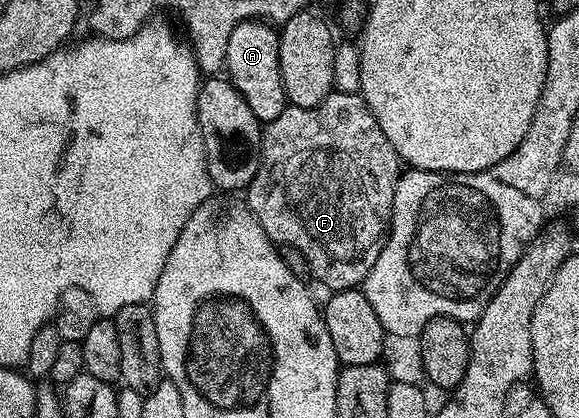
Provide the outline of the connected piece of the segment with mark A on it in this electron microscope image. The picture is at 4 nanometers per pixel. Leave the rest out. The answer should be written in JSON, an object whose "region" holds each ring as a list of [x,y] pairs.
{"region":[[[246,19],[237,25],[237,29],[233,29],[227,46],[225,75],[241,93],[241,97],[249,101],[249,109],[253,109],[260,124],[272,123],[288,106],[287,94],[281,81],[279,31],[262,19]]]}

